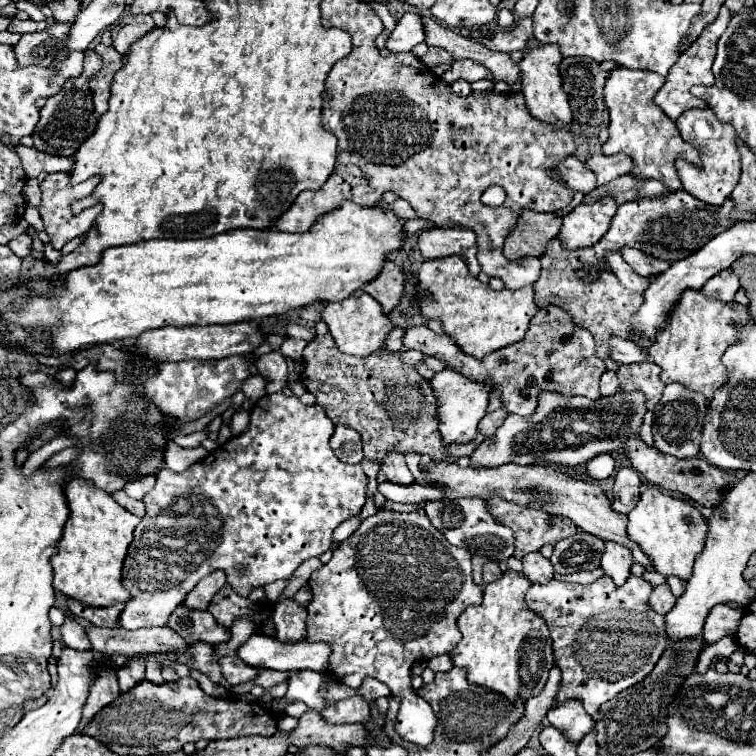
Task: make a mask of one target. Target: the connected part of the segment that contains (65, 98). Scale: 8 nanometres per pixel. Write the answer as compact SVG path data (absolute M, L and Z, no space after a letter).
M85 50L83 72L79 76L67 80L59 94L47 98L47 104L41 110L41 120L37 122L35 132L33 132L33 140L35 140L37 150L47 152L47 154L55 154L55 156L73 156L75 150L79 150L79 146L95 132L97 116L93 110L89 80L95 76L95 70L99 70L101 62L103 60L99 58L99 54L95 54L95 50Z

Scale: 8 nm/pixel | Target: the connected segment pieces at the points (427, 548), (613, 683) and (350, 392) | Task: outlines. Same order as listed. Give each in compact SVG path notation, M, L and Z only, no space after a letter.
M417 510L417 512L377 512L369 518L365 518L359 526L359 530L353 532L353 536L349 536L347 540L343 540L337 550L333 552L331 560L327 564L323 564L323 568L319 568L317 572L311 574L309 578L309 586L311 586L311 602L307 606L307 640L309 642L317 642L317 640L325 640L329 644L333 644L333 654L329 658L329 674L333 674L335 680L351 686L351 688L359 688L361 686L361 680L365 676L373 676L377 680L381 680L383 684L389 686L391 694L395 698L401 700L401 708L399 708L399 714L397 714L397 724L395 724L395 730L401 738L405 738L407 742L413 742L417 746L427 746L431 740L433 740L433 728L435 728L435 714L431 710L431 706L419 698L415 694L415 690L411 688L411 666L415 662L421 662L421 660L429 660L433 656L439 656L439 654L445 654L445 652L451 652L455 648L455 644L459 644L459 628L457 628L457 618L459 614L469 606L469 604L479 604L481 602L481 596L483 596L483 588L481 586L475 586L473 584L473 578L471 578L471 554L463 548L457 548L457 546L451 546L445 536L427 520L427 516L423 514L423 510Z
M603 576L595 580L593 584L567 584L561 580L551 580L547 584L533 584L531 590L525 596L525 602L529 610L537 612L545 618L551 638L553 638L553 656L555 664L561 668L563 680L559 694L555 698L555 704L565 702L569 698L579 698L585 706L585 710L593 716L599 706L611 698L615 698L619 692L635 686L645 676L651 674L657 660L661 658L667 636L665 636L665 620L663 616L655 614L649 606L649 596L653 592L653 584L639 576L629 576L623 586L615 586L611 578Z
M317 334L303 350L305 368L301 382L323 404L333 424L343 424L361 434L365 458L381 462L391 450L401 454L431 454L433 462L471 456L475 440L447 446L439 434L439 404L433 386L415 366L401 360L401 352L379 348L367 358L339 352L329 334Z

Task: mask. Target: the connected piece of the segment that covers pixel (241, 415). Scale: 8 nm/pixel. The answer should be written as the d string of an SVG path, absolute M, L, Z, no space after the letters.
M241 408L233 414L233 420L231 420L231 434L233 436L239 436L243 434L243 430L247 430L247 422L251 422L251 412Z

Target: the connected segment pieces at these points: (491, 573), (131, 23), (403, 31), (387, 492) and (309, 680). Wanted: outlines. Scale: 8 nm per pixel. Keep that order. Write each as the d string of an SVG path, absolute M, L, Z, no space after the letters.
M487 560L485 566L483 566L483 582L489 584L489 582L493 582L493 580L499 578L499 576L501 576L501 568L499 568L499 564L497 564L495 560Z
M125 14L121 22L111 30L115 50L119 54L127 54L129 46L141 36L145 36L153 26L153 18L147 14Z
M405 14L397 28L391 32L391 38L387 40L387 48L393 52L409 52L413 46L425 42L425 30L423 30L423 16L421 14Z
M391 482L379 484L379 492L393 502L403 502L403 504L425 504L427 500L439 500L443 498L443 492L437 490L435 486L421 486L421 484L411 484L411 486L399 486Z
M299 670L293 672L289 678L289 690L285 700L287 702L305 702L311 710L321 710L323 708L323 700L319 696L319 688L321 688L321 674L319 672L311 672L311 670Z

